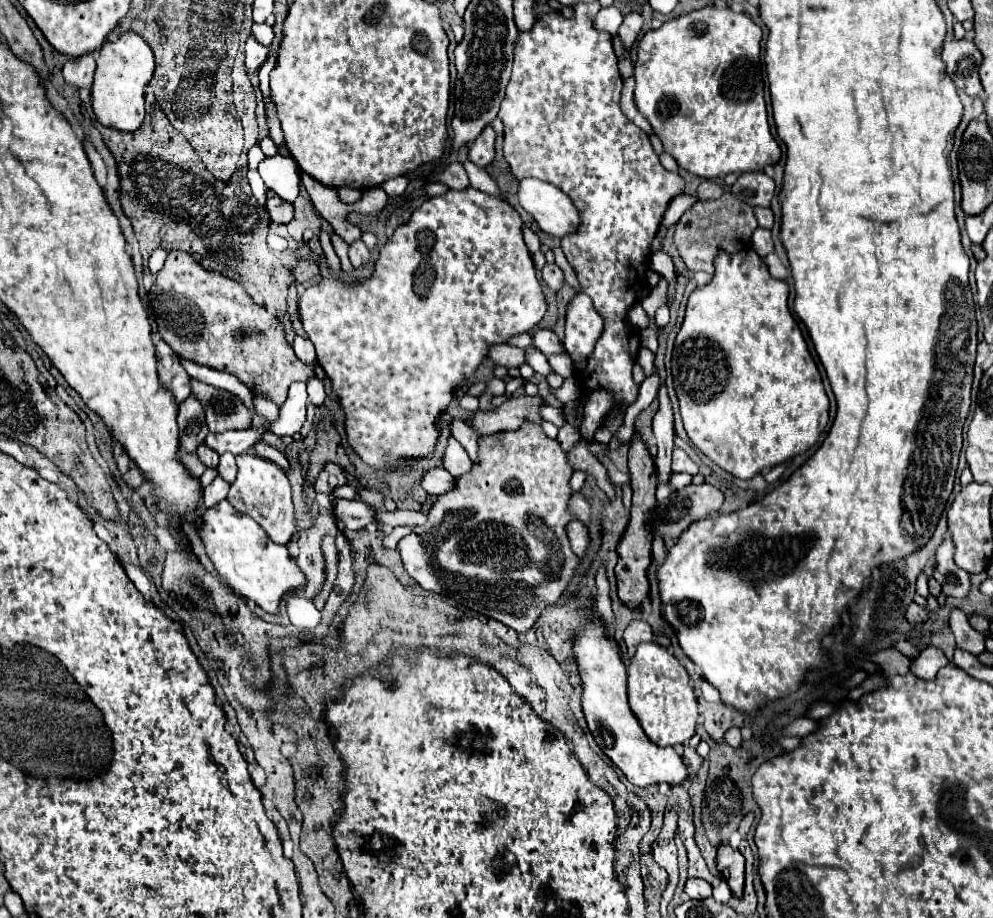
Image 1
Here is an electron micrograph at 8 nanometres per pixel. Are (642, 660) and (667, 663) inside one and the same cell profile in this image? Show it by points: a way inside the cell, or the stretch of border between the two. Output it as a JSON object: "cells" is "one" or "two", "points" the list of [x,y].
{"cells":"one","points":[[649,653]]}

